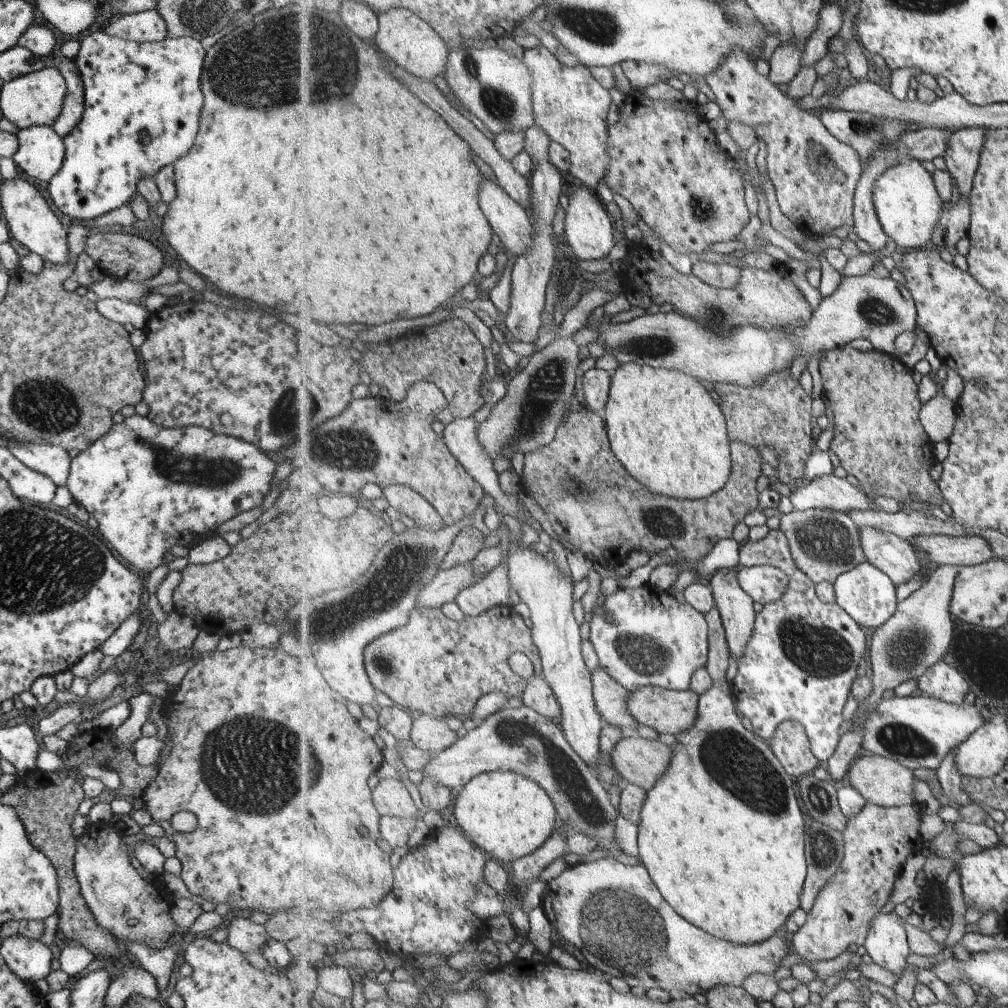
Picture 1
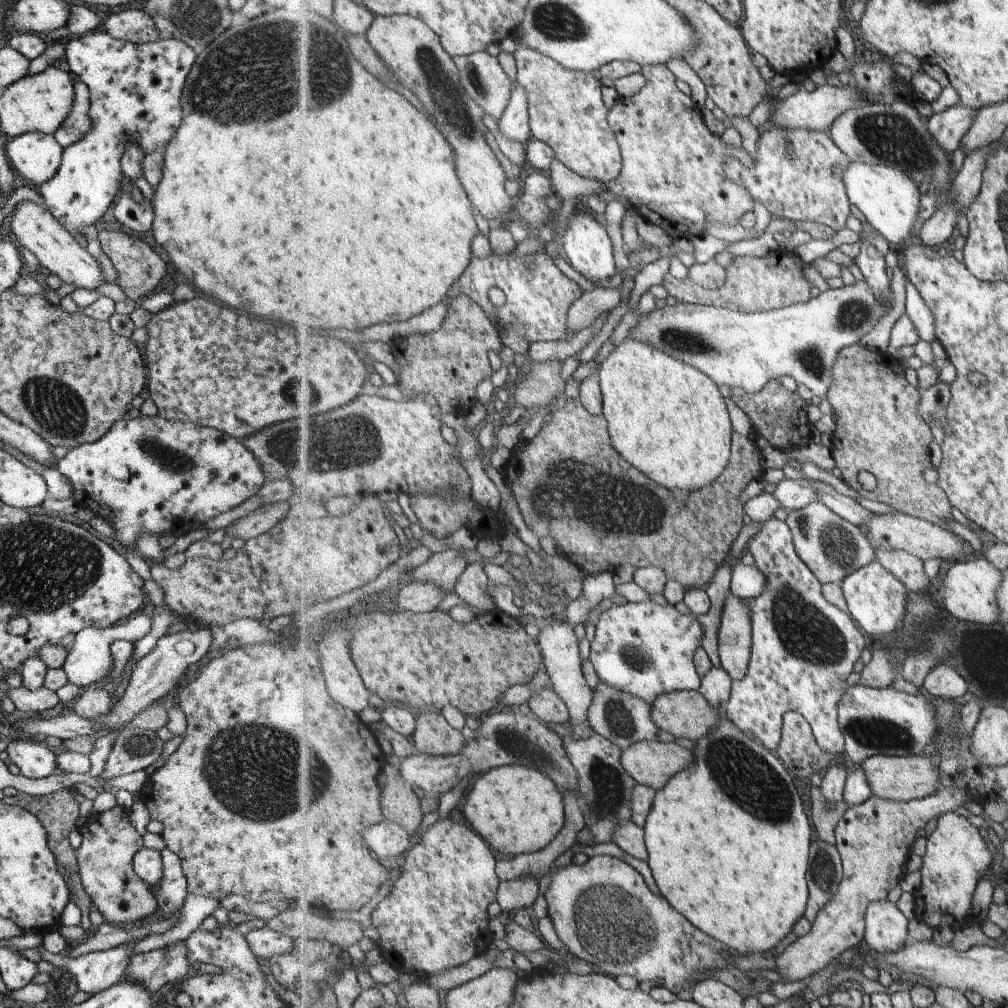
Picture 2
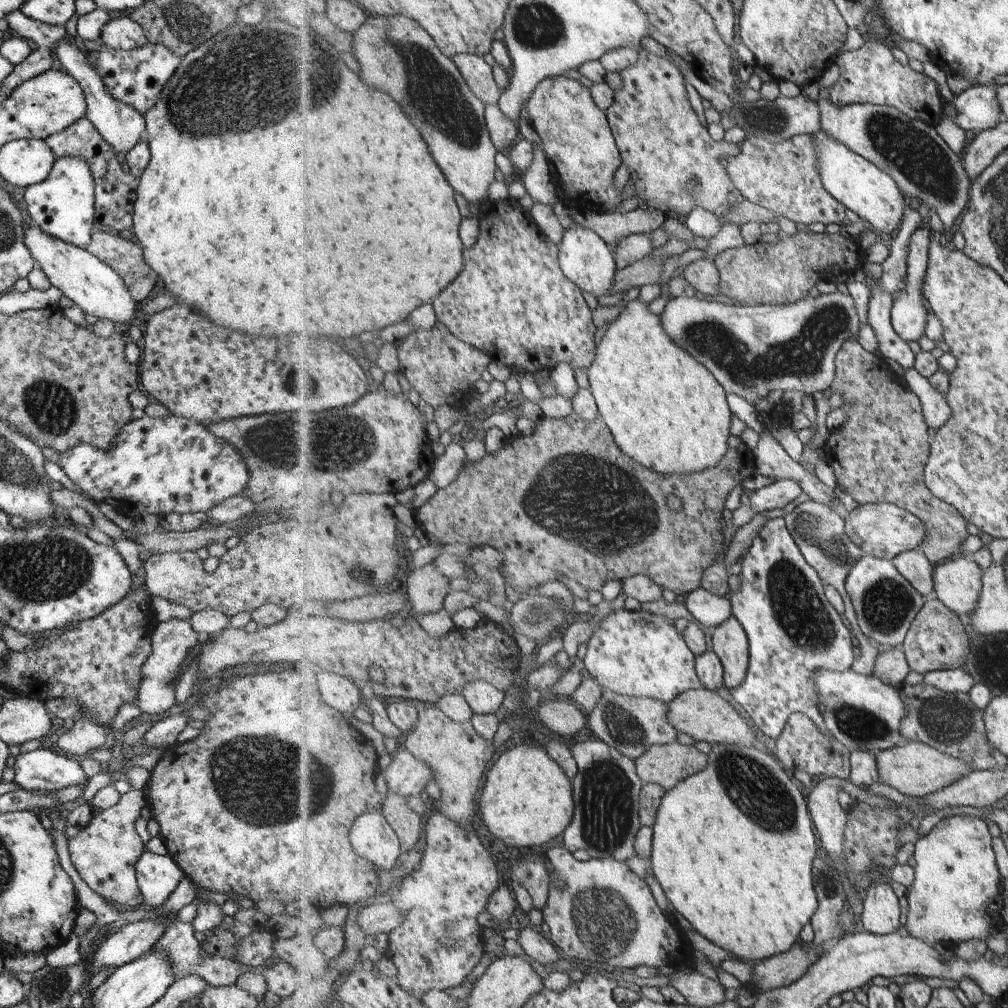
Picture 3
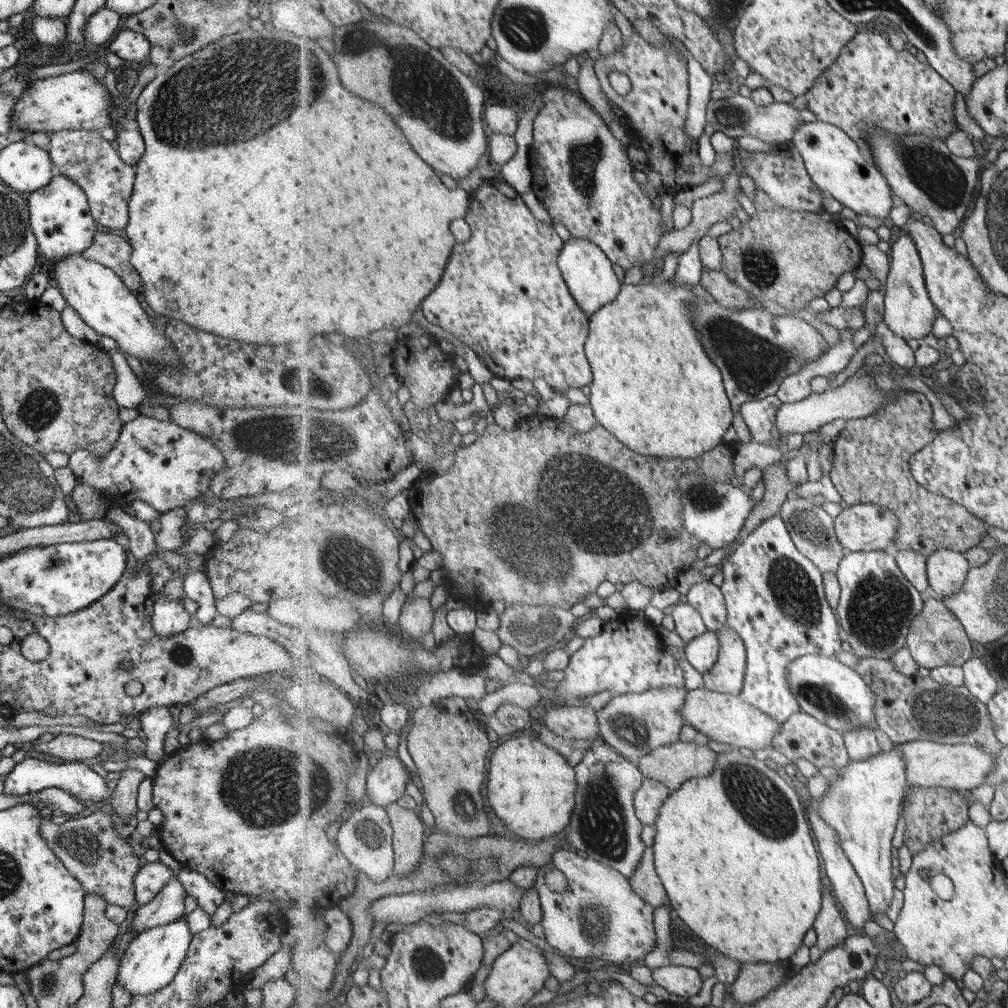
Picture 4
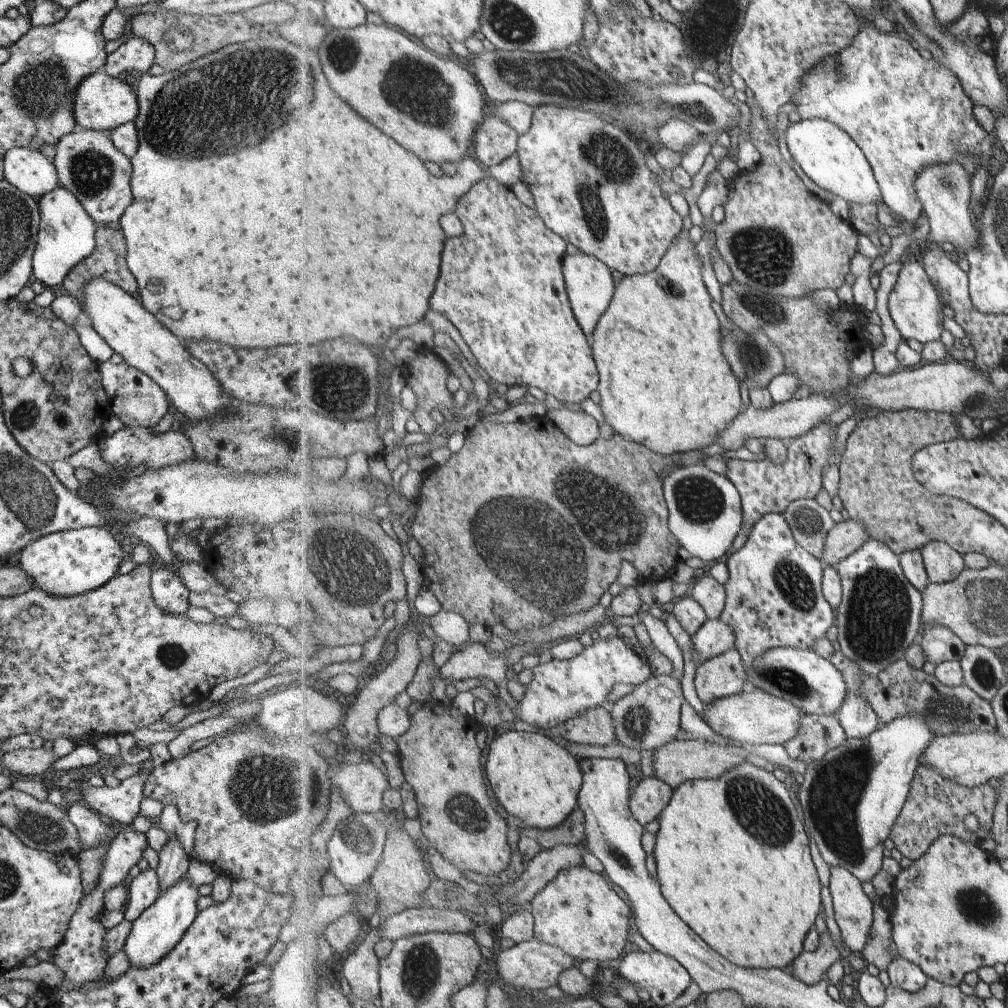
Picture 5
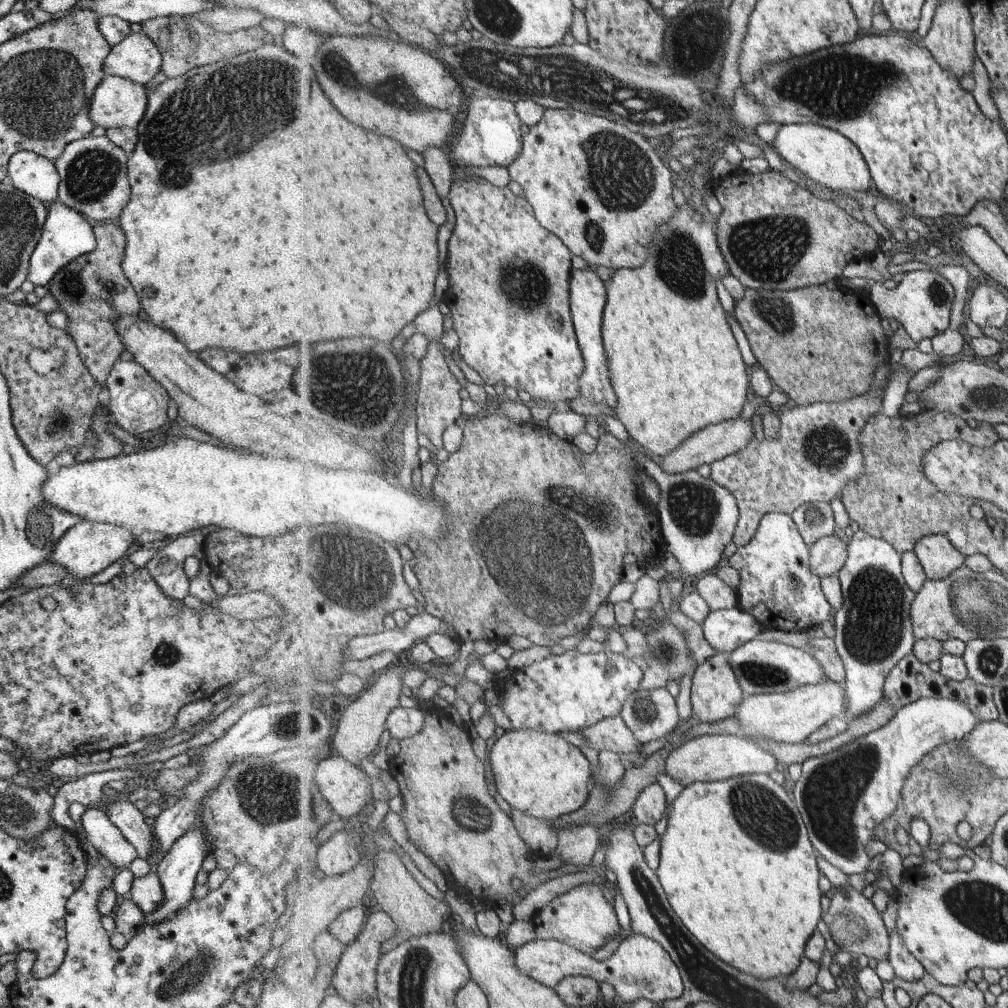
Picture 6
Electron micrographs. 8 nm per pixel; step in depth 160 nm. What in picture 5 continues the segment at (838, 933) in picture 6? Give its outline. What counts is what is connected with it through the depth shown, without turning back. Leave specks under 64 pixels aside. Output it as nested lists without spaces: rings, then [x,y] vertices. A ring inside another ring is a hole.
[[[832,866],[830,871],[829,889],[832,896],[832,904],[835,912],[835,919],[841,930],[841,937],[851,951],[860,952],[868,943],[871,927],[873,926],[873,902],[865,894],[865,888],[852,872],[842,866]]]

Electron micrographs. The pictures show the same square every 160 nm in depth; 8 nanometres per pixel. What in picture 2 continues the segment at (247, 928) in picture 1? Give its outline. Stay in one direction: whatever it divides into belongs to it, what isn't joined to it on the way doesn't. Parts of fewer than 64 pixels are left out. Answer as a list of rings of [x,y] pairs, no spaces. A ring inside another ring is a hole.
[[[269,925],[250,930],[243,936],[257,958],[267,959],[272,954],[276,955],[283,951],[300,951],[300,945],[294,945],[291,939],[277,934]]]

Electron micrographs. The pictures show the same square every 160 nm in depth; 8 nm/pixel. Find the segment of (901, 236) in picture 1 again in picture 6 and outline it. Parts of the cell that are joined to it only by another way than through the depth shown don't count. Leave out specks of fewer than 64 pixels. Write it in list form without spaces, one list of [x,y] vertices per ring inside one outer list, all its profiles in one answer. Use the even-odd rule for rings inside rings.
[[[793,123],[782,125],[773,142],[778,153],[791,166],[835,193],[846,193],[852,197],[867,195],[873,186],[874,177],[866,157],[858,145],[842,132],[820,124]]]

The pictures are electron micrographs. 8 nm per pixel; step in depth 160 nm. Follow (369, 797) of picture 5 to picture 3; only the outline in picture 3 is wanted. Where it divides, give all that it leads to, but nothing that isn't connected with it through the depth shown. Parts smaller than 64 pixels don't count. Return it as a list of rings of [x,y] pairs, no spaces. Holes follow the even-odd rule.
[[[402,745],[382,774],[389,790],[406,794],[407,797],[421,794],[433,778],[432,768]]]

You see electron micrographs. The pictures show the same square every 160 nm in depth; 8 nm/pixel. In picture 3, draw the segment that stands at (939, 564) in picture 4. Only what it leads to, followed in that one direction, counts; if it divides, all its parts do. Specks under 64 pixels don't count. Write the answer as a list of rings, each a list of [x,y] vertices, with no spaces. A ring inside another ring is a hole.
[[[969,555],[951,558],[934,569],[934,590],[937,598],[953,609],[960,618],[971,620],[980,604],[984,572]]]

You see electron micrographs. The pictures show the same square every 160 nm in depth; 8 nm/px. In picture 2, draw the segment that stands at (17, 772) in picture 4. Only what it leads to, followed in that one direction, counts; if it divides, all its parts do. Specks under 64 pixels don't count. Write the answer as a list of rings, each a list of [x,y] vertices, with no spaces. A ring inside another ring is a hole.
[[[15,739],[6,744],[3,754],[7,762],[17,766],[24,777],[40,779],[57,772],[54,754],[45,743]]]

